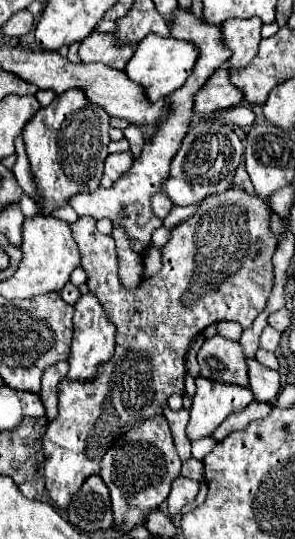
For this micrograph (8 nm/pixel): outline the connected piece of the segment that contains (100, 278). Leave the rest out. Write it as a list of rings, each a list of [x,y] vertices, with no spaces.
[[[232,187],[220,195],[204,199],[194,217],[178,223],[172,229],[168,243],[160,249],[162,269],[156,275],[142,279],[136,289],[126,289],[118,277],[118,253],[114,239],[110,235],[102,235],[92,217],[80,217],[72,225],[72,237],[82,255],[80,267],[88,275],[90,291],[100,299],[110,321],[116,325],[116,351],[108,363],[100,365],[96,379],[62,379],[58,387],[58,419],[48,423],[42,439],[46,489],[58,507],[66,509],[84,479],[100,471],[100,459],[120,435],[132,431],[144,423],[144,419],[162,415],[168,397],[184,393],[184,353],[196,333],[206,329],[210,323],[224,319],[238,321],[244,329],[250,329],[254,319],[264,311],[274,287],[272,255],[278,247],[278,239],[272,235],[268,219],[270,211],[266,203],[258,197],[246,195],[240,187]]]

